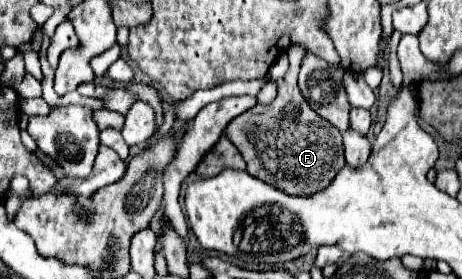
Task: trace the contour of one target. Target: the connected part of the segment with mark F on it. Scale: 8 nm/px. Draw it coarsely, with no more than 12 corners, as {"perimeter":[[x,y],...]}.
{"perimeter":[[296,85],[232,119],[226,137],[252,177],[296,197],[346,165],[340,131]]}

